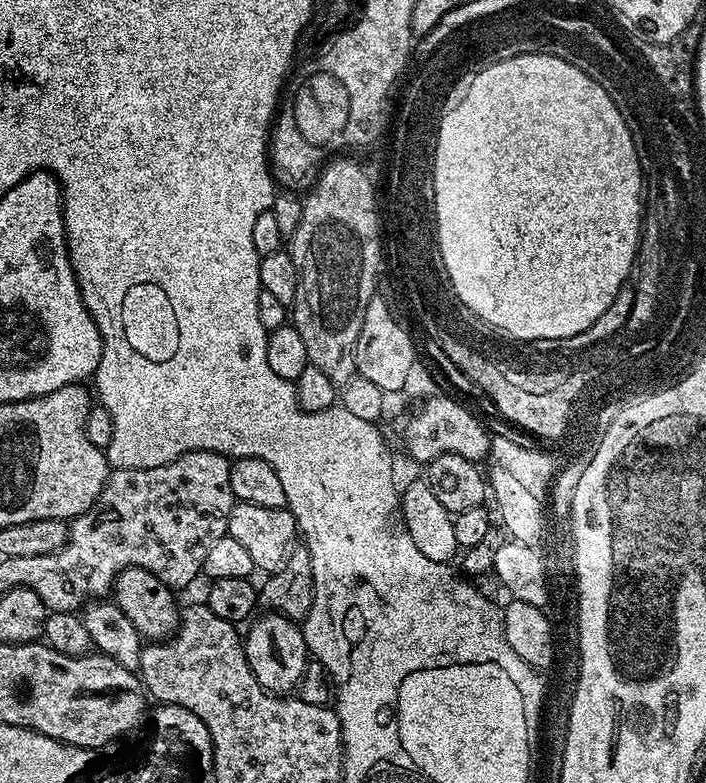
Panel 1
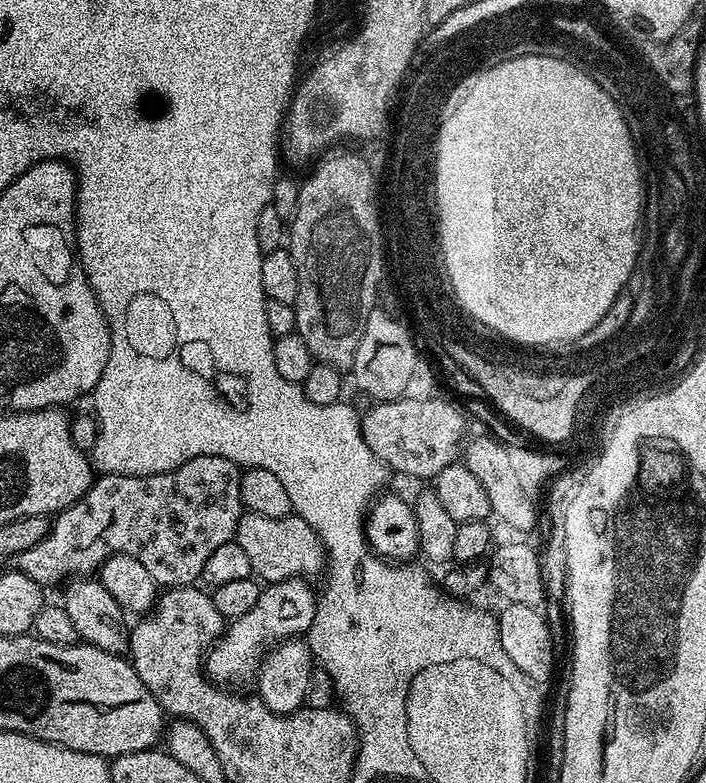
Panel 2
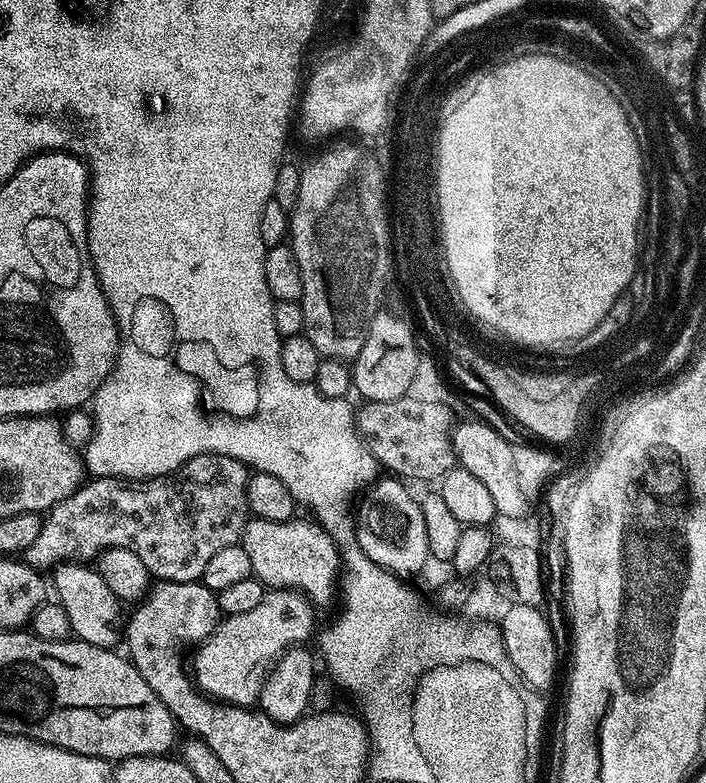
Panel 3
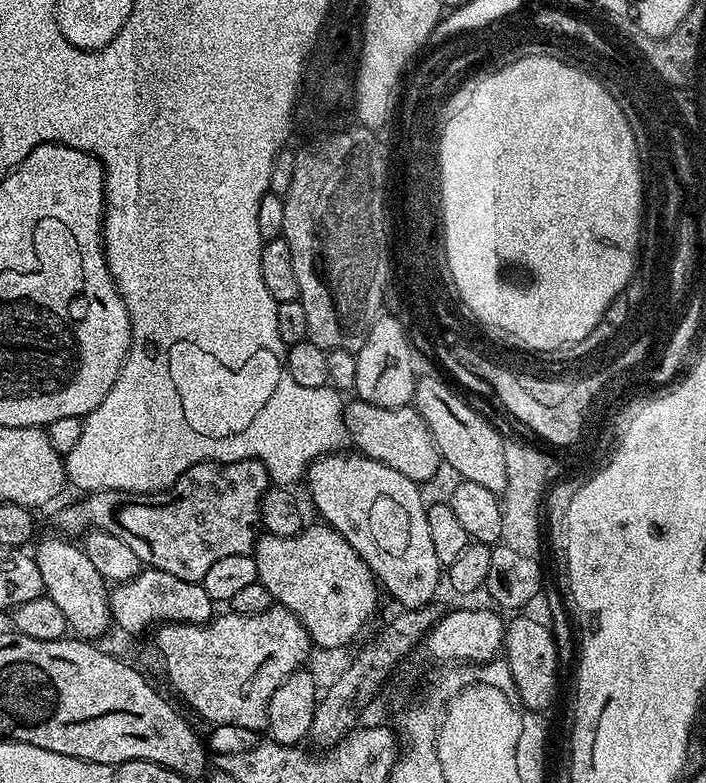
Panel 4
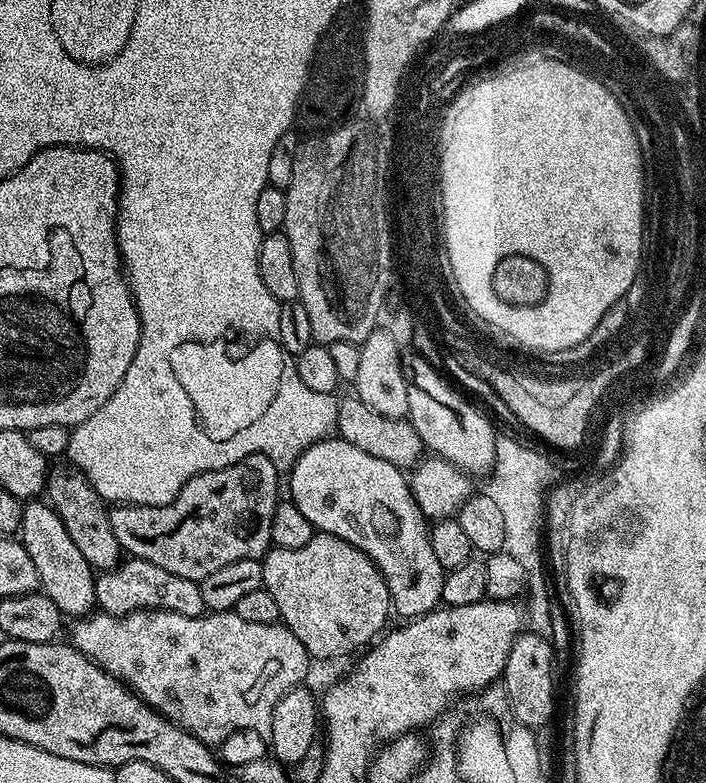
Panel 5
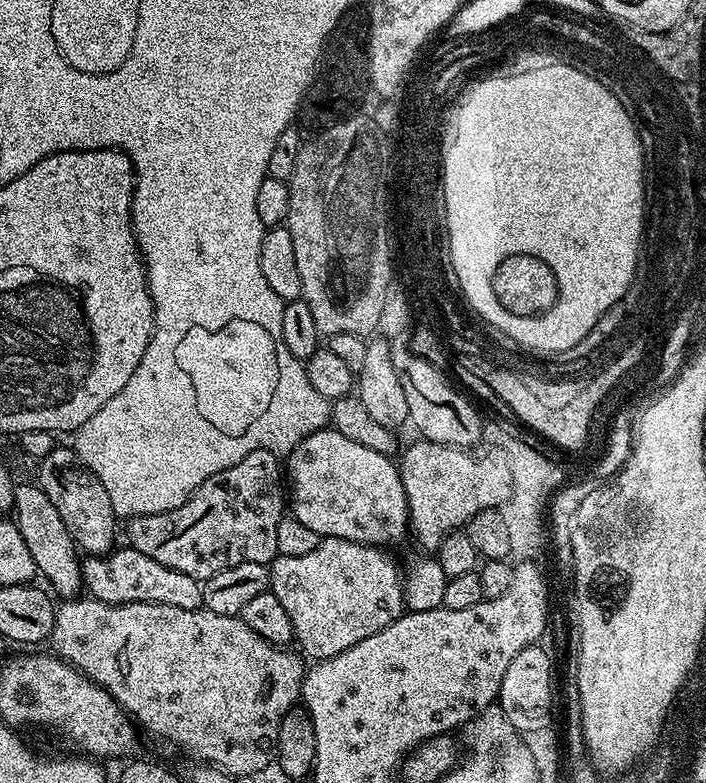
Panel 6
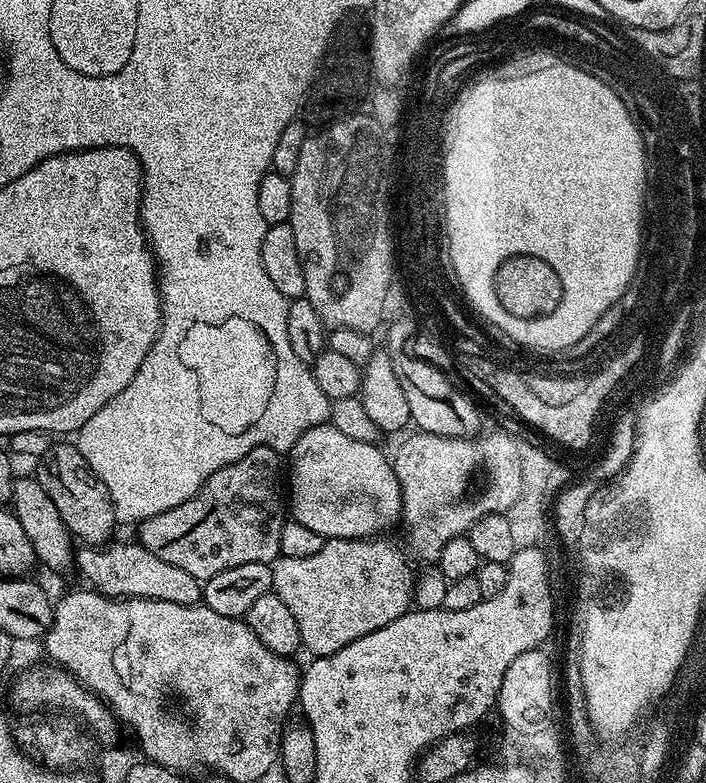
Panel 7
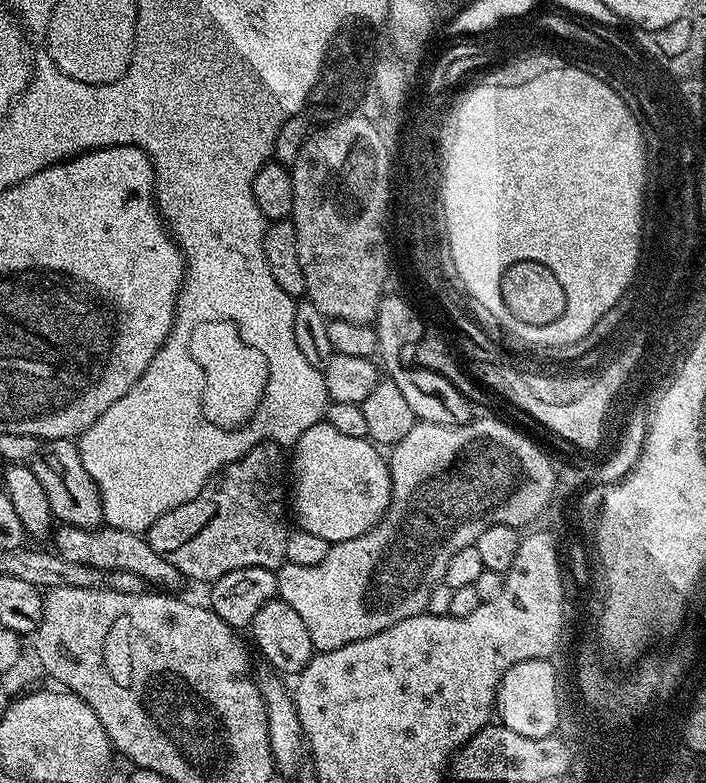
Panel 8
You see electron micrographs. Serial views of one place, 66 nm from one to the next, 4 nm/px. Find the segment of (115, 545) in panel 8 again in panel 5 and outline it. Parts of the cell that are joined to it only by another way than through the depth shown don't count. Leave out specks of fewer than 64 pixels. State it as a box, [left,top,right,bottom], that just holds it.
[95,558,206,616]

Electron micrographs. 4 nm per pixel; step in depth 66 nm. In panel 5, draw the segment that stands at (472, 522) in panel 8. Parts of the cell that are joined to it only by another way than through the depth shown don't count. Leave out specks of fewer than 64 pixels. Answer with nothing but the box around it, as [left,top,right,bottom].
[262,534,393,660]

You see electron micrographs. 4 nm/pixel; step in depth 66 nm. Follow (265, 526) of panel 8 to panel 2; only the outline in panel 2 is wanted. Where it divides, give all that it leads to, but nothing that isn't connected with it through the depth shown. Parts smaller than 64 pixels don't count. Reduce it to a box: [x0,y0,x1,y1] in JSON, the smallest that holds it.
[14,456,242,586]

